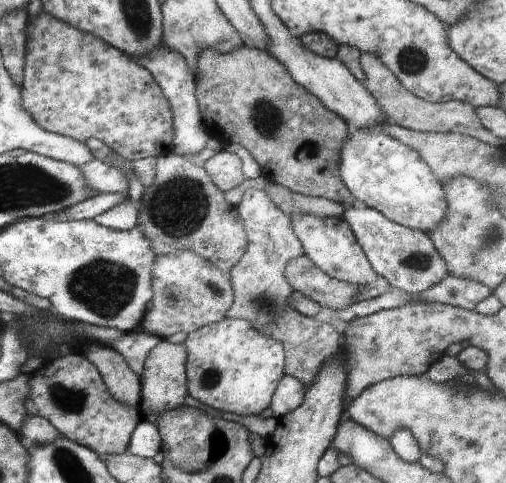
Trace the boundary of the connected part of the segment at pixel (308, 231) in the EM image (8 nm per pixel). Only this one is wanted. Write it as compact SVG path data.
M300 215L291 218L291 220L293 231L304 247L305 255L325 275L353 284L357 287L375 286L378 275L370 266L370 261L366 258L353 232L349 229L349 224L346 224L343 218L321 218L310 215Z

